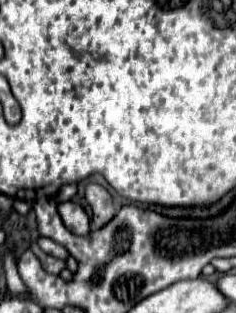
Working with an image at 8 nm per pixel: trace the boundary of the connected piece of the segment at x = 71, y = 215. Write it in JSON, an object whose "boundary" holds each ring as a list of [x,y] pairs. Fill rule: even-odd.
{"boundary":[[[66,201],[66,203],[60,203],[58,205],[58,213],[64,221],[64,225],[76,233],[76,235],[86,235],[90,231],[90,217],[86,215],[86,211],[78,205],[78,203],[72,203],[72,201]]]}

